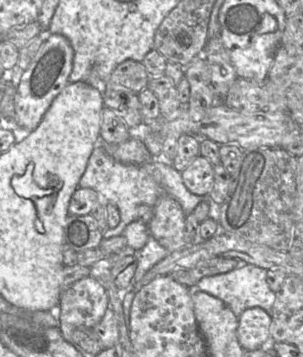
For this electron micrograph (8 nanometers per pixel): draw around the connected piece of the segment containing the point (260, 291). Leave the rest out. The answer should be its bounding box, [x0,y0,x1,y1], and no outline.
[197,261,276,318]

